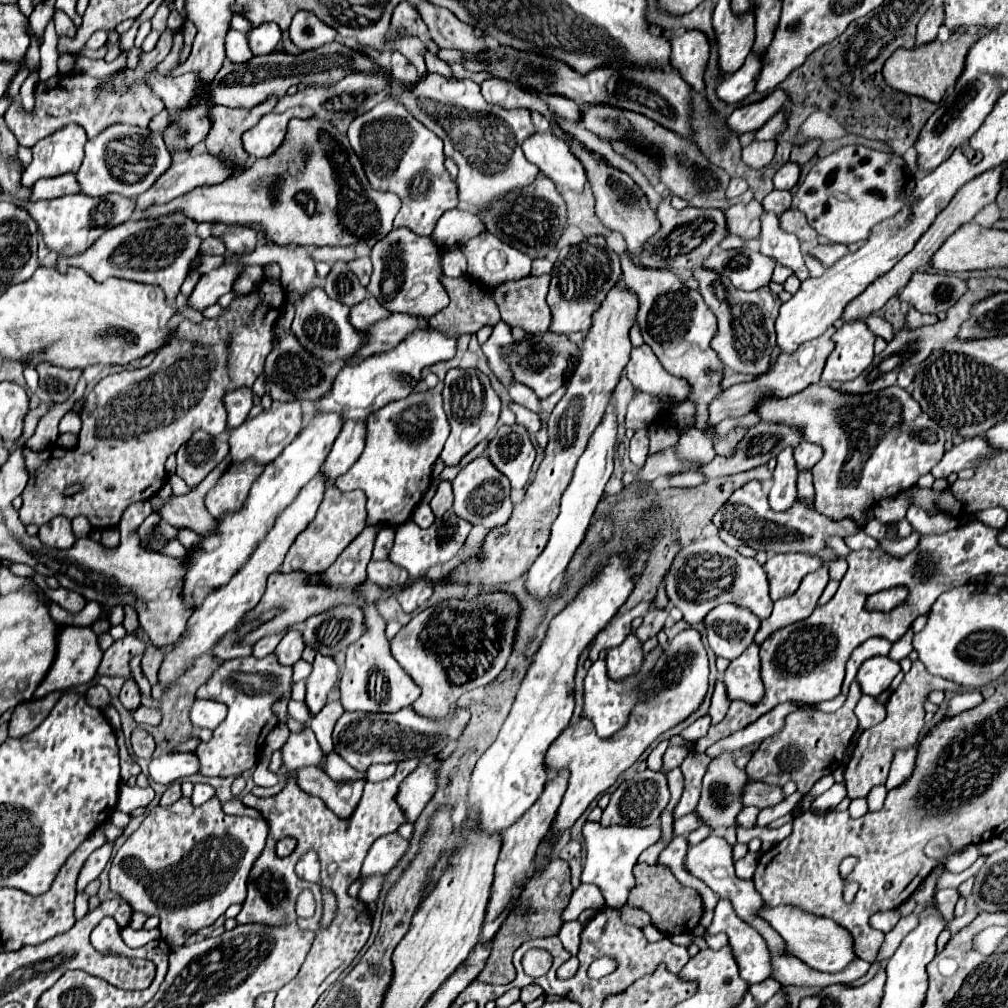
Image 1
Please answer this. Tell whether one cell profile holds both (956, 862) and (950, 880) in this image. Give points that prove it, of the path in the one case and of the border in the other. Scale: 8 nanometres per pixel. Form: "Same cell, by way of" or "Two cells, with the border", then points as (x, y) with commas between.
Two cells, with the border (945, 870), (954, 874), (961, 873), (968, 869), (969, 867), (971, 867), (980, 856)

